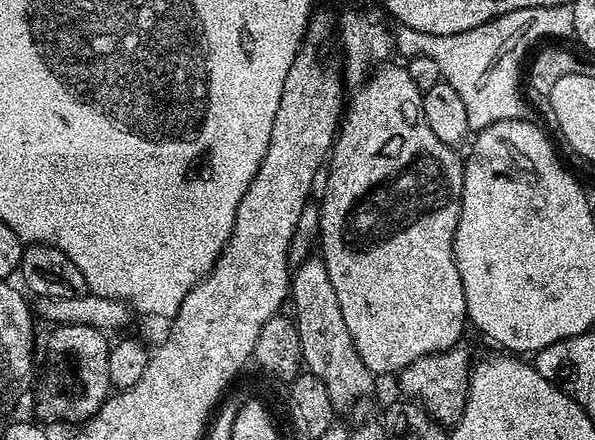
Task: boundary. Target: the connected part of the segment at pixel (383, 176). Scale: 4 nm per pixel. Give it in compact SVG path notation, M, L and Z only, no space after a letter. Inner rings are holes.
M386 62L381 66L375 67L370 75L366 78L366 83L357 89L358 92L354 97L349 97L348 103L344 108L344 115L340 121L338 135L334 138L334 147L328 157L328 167L324 172L324 180L326 176L326 189L322 192L322 204L318 208L318 227L317 235L322 235L322 252L320 259L324 262L324 266L328 270L328 279L332 281L332 290L336 290L336 302L340 302L340 314L344 314L344 326L348 326L348 334L352 334L352 342L354 349L360 354L360 358L364 362L364 366L368 366L368 370L375 374L381 372L391 372L397 374L402 369L407 368L412 362L416 362L420 358L430 356L433 352L446 352L449 348L455 347L459 343L458 340L462 336L462 331L468 328L468 317L466 315L466 299L464 298L464 286L460 282L460 274L456 270L456 258L454 257L454 235L456 234L456 226L460 222L460 210L462 209L462 166L463 157L450 148L444 142L440 142L440 138L436 138L436 134L432 134L432 129L428 127L428 118L424 118L424 106L422 105L422 93L416 86L416 82L412 82L412 77L408 74L408 70L401 63Z

